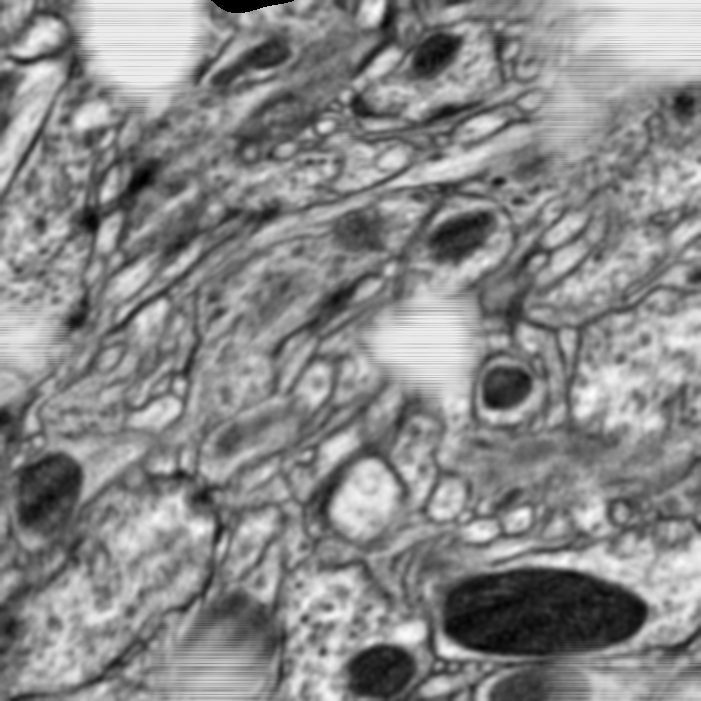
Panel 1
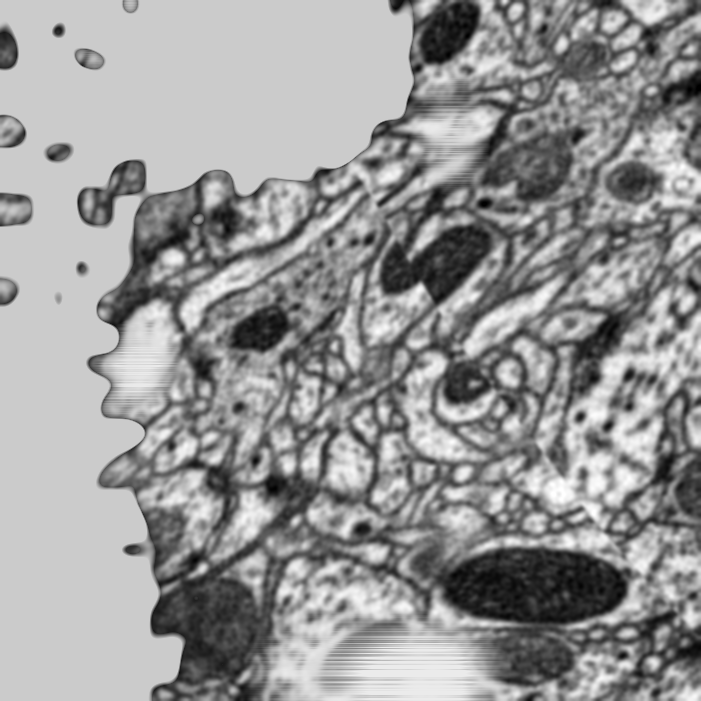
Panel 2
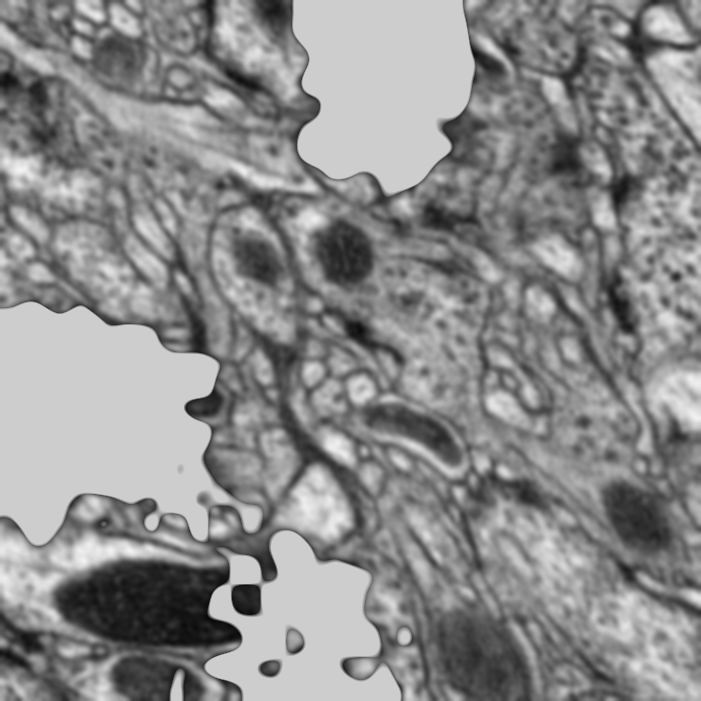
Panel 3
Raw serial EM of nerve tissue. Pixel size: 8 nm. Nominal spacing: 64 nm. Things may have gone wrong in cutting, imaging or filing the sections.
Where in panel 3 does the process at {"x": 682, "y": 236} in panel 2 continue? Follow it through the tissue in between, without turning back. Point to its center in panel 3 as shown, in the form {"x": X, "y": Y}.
{"x": 21, "y": 216}

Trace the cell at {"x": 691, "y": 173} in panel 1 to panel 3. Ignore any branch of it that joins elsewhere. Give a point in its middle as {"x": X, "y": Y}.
{"x": 37, "y": 162}

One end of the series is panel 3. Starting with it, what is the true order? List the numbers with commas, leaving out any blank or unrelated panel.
3, 1, 2

